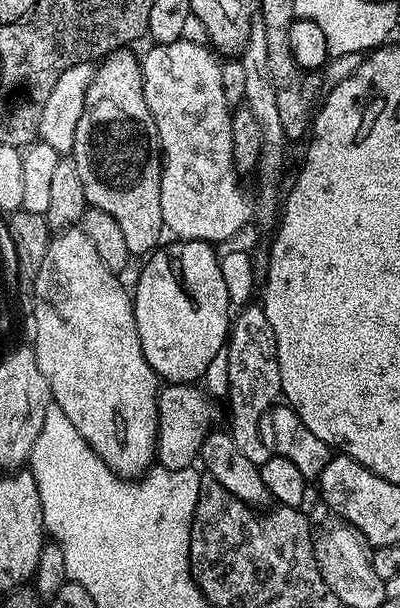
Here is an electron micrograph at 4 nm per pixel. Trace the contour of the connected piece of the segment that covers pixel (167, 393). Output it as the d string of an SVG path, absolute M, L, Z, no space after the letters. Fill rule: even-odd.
M167 384L159 390L159 429L155 443L158 467L181 470L192 467L200 459L207 433L212 431L215 408L211 400L190 384ZM195 460L195 461L194 461Z

